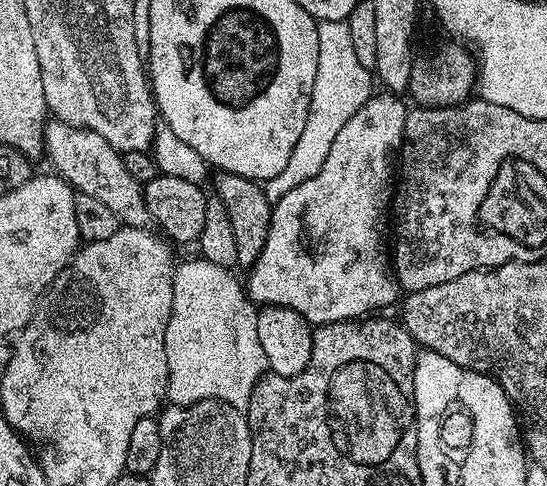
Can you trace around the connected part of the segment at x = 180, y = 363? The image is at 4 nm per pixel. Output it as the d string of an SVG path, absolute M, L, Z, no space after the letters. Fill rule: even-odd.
M195 259L177 263L172 273L174 298L166 326L167 399L173 404L221 400L247 409L254 386L268 368L258 342L257 305L248 299L233 269Z

